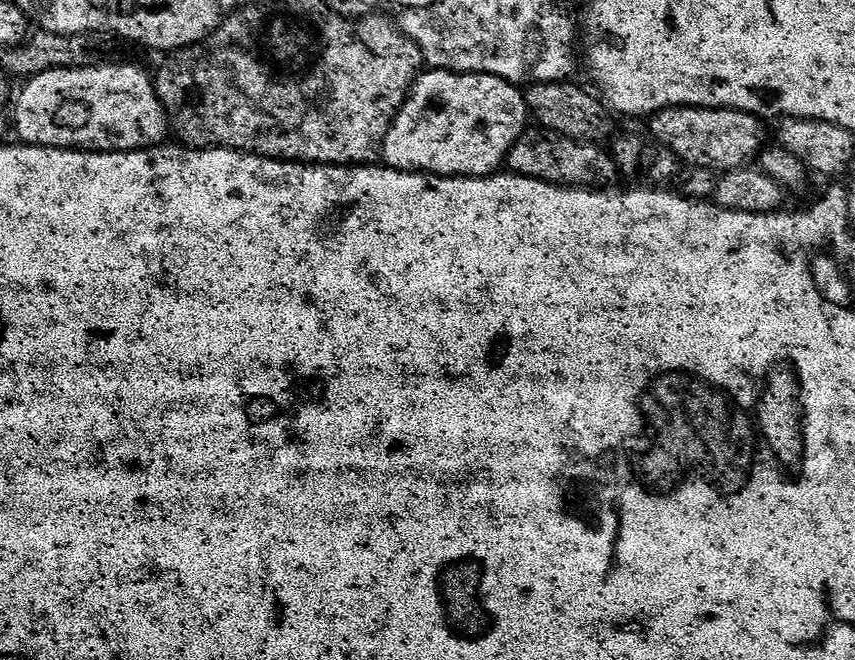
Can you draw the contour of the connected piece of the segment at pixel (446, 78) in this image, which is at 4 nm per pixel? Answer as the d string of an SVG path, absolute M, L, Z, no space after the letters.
M434 68L424 70L412 81L412 86L408 90L408 95L404 97L404 105L396 112L392 119L392 124L388 128L388 133L384 139L382 149L382 160L389 168L399 168L405 172L427 172L438 176L489 176L497 171L505 163L508 151L518 138L518 134L526 126L524 119L529 119L530 113L528 104L524 100L523 91L511 80L503 80L489 72L447 72L444 68Z

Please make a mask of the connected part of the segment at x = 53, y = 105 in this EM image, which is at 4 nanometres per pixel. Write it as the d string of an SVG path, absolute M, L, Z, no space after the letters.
M93 62L90 66L82 66L81 68L51 68L50 70L46 70L45 72L38 73L37 76L27 77L23 81L24 89L21 90L20 93L15 93L14 102L16 98L16 124L14 120L14 132L17 132L19 139L23 141L25 144L39 144L45 148L74 148L77 150L91 150L94 152L133 152L135 148L154 148L157 147L165 141L169 139L170 136L170 116L169 113L165 112L164 107L162 106L162 102L156 97L156 86L151 75L148 76L143 72L142 69L139 68L136 64L104 64L105 62Z

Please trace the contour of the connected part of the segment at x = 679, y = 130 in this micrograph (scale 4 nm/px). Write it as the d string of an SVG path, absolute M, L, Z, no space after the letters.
M674 104L670 108L660 108L647 117L647 131L655 140L661 140L681 161L690 164L707 164L717 170L739 168L757 155L766 143L764 124L754 112L743 112L737 108L699 108L693 104Z

